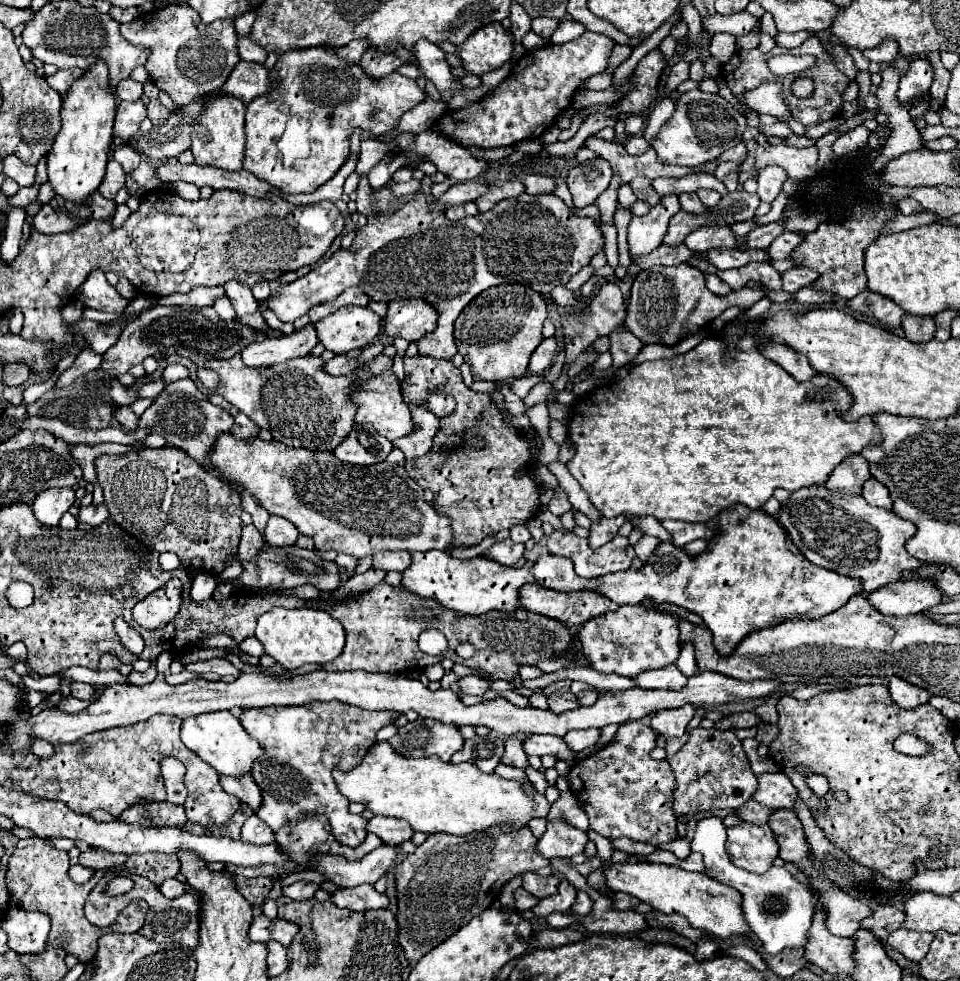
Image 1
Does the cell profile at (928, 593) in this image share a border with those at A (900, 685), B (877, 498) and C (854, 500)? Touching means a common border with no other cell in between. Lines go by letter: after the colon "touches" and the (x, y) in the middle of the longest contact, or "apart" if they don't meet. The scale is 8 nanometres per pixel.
A: apart
B: apart
C: touches (884, 586)

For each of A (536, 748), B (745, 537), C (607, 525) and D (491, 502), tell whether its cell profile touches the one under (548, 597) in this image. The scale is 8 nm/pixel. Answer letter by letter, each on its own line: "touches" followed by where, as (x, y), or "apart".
A: apart
B: touches (577, 590)
C: apart
D: apart

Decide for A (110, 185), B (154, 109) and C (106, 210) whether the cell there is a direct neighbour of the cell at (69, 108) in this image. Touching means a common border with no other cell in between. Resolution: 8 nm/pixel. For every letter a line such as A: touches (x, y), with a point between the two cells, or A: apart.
A: touches (104, 174)
B: apart
C: touches (89, 196)

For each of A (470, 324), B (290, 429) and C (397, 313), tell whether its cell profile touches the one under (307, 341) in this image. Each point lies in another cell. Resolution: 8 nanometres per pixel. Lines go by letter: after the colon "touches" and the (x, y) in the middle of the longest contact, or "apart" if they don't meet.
A: apart
B: touches (269, 365)
C: apart

